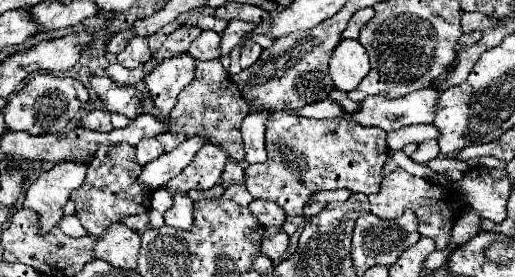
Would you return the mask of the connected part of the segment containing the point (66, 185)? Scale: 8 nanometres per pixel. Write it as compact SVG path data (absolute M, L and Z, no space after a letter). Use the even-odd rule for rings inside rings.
M60 162L46 170L28 190L24 208L40 214L40 230L50 232L64 214L64 204L70 192L76 190L86 178L86 164Z

